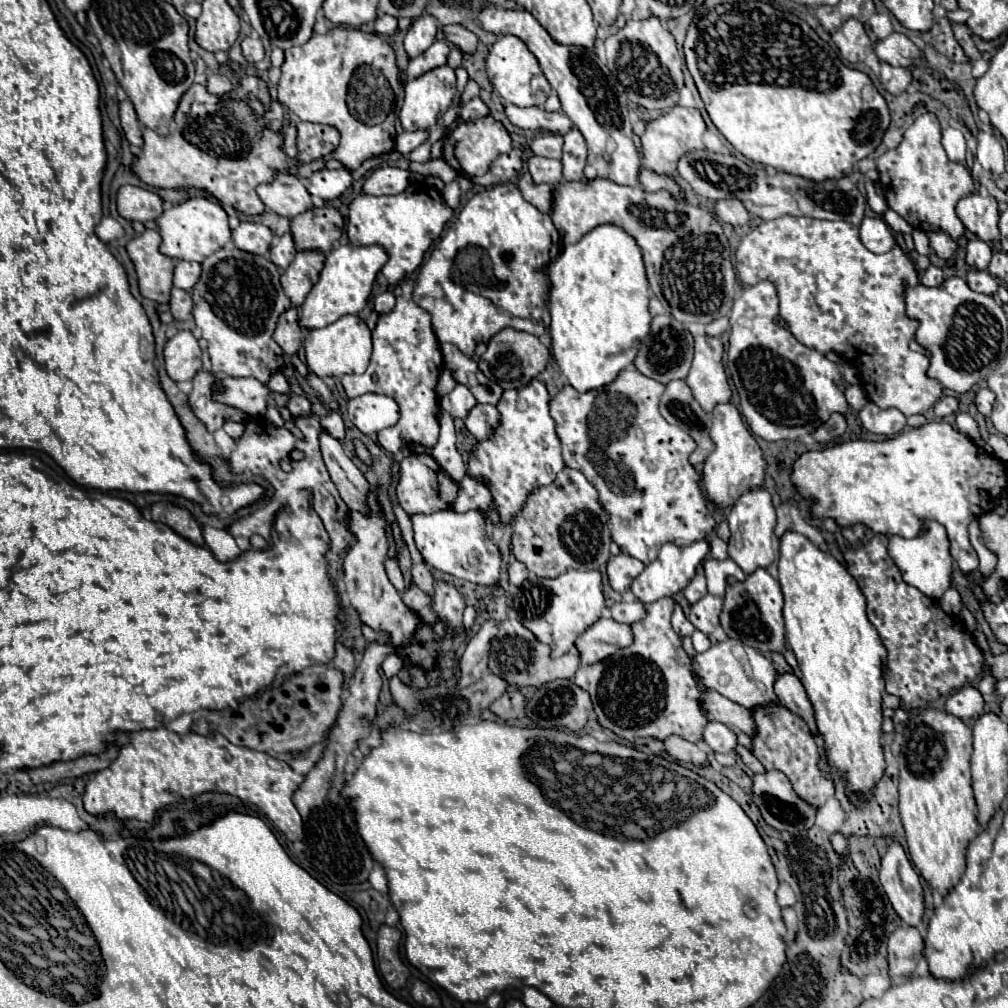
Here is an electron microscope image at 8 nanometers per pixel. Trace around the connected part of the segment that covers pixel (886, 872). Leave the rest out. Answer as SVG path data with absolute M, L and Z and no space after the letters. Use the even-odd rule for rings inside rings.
M894 840L882 856L880 884L894 910L908 926L920 926L924 914L924 894L920 876L908 860L904 848Z

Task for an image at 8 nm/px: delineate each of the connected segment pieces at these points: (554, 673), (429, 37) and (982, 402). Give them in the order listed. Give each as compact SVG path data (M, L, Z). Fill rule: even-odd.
M508 618L500 624L500 634L496 636L496 642L492 642L488 670L494 674L500 674L500 678L504 678L508 684L514 684L520 688L542 686L558 678L574 678L576 670L580 668L580 654L576 650L570 650L560 658L552 658L550 652L552 648L548 644L542 644L518 618Z
M424 14L420 18L414 20L414 24L410 26L406 38L404 38L404 50L410 58L420 56L424 50L428 50L434 40L436 40L436 18L432 18L430 14Z
M982 388L982 390L978 390L974 404L976 404L978 412L982 412L984 416L990 416L990 414L992 414L992 404L994 404L994 400L996 400L994 392L992 392L990 388Z

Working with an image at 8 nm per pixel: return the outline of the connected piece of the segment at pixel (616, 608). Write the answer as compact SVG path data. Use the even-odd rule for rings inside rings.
M624 600L612 606L612 618L618 622L638 622L646 616L646 606L640 600Z

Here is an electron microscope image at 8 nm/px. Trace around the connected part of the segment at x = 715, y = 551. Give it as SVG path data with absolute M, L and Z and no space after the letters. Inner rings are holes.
M712 536L712 540L710 540L710 556L712 556L714 560L726 560L726 558L728 558L726 542L720 540L718 536Z

